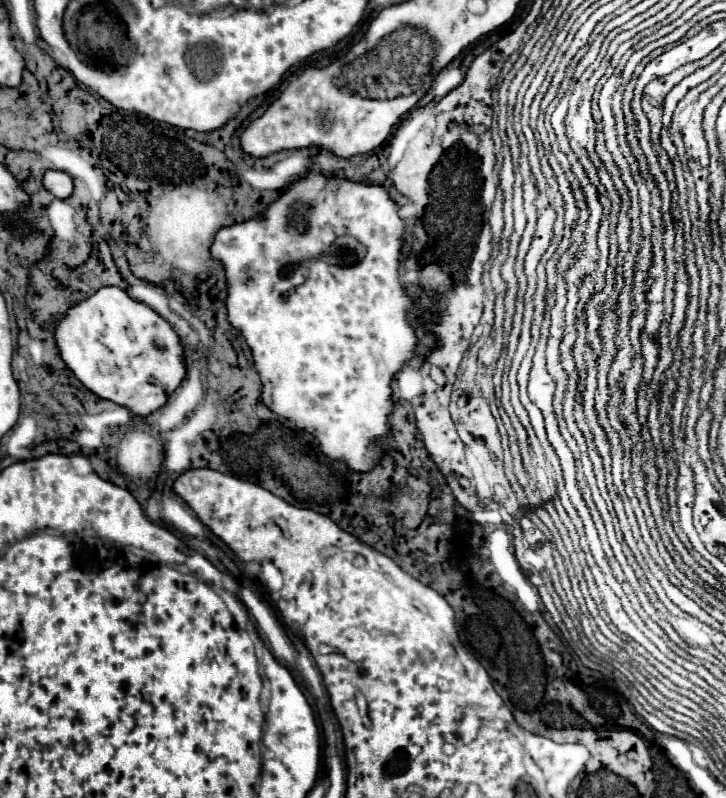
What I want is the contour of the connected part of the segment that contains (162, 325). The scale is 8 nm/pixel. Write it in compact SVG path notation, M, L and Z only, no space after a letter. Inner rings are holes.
M100 287L88 299L72 305L66 315L56 319L54 339L66 367L98 397L110 399L122 407L128 407L136 415L150 415L166 403L170 395L184 379L182 345L174 329L148 305L134 301L120 287Z

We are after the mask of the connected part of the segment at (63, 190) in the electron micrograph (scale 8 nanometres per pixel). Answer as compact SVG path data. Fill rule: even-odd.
M46 171L44 179L42 179L44 189L48 189L54 197L58 199L66 199L72 195L72 177L66 175L64 171Z

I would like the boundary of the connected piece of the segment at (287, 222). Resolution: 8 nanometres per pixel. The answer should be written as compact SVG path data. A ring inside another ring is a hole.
M310 171L306 177L300 177L298 181L294 181L274 203L270 203L266 207L264 215L260 213L260 215L254 215L248 221L234 223L230 227L222 227L216 233L216 239L214 239L212 247L210 247L214 259L218 259L222 263L224 273L226 273L228 295L226 295L224 303L226 303L228 321L236 331L240 331L240 335L246 339L246 343L248 343L248 347L252 351L254 369L258 371L260 381L262 381L262 401L264 401L264 405L270 411L274 411L276 415L280 415L282 419L292 421L296 429L308 431L314 437L320 453L324 453L326 457L330 457L334 461L346 463L346 467L350 471L360 471L360 473L372 471L380 463L380 459L384 457L386 449L382 447L382 439L386 439L390 435L390 431L392 431L390 423L388 423L388 417L394 411L390 381L416 355L416 347L418 347L418 337L416 337L412 325L408 323L408 311L416 305L416 301L408 295L406 287L400 281L400 273L398 273L404 235L406 235L406 227L404 227L404 221L398 215L398 205L390 199L388 189L384 185L356 183L356 181L350 181L346 177L324 177L322 173ZM340 235L356 237L362 245L366 245L368 251L354 253L352 263L348 263L344 253L342 255L338 255L338 253L332 255L330 245Z

